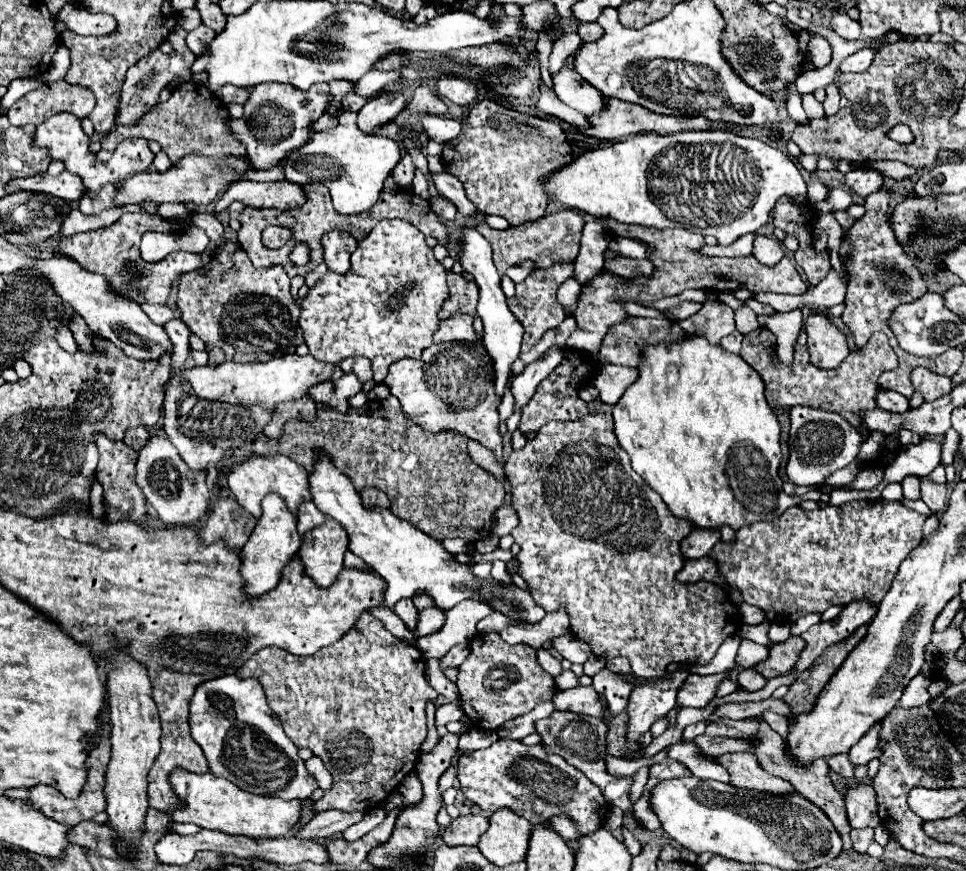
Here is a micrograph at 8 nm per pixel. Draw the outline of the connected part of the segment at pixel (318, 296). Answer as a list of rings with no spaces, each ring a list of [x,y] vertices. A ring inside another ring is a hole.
[[[382,220],[364,240],[358,242],[348,274],[342,276],[326,272],[324,278],[308,290],[308,296],[300,304],[300,328],[304,332],[306,346],[316,360],[326,364],[340,364],[350,356],[364,356],[372,362],[374,382],[382,384],[392,362],[402,358],[420,358],[422,352],[432,344],[432,336],[440,324],[438,312],[446,296],[446,268],[434,258],[434,252],[426,244],[424,234],[406,220]]]

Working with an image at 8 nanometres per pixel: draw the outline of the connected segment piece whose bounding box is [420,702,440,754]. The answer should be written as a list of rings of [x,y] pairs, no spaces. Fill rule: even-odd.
[[[430,702],[426,704],[426,716],[427,716],[427,724],[428,724],[428,735],[423,742],[422,746],[420,746],[420,753],[426,754],[436,746],[439,742],[440,736],[437,732],[437,728],[435,726],[435,710],[436,707],[430,707]]]

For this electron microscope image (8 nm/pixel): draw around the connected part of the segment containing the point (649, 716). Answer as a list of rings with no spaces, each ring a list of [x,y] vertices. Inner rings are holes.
[[[676,670],[670,682],[632,688],[626,706],[626,714],[630,716],[626,730],[626,744],[630,744],[630,752],[626,752],[624,756],[626,760],[642,758],[638,738],[646,730],[650,730],[650,726],[656,720],[664,718],[676,706],[676,692],[680,690],[686,676],[688,676],[686,670]]]

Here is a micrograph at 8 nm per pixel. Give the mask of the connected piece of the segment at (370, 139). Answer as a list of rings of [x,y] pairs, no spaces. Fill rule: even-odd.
[[[342,112],[336,128],[314,132],[308,144],[288,152],[288,156],[282,160],[282,170],[290,182],[324,184],[330,190],[334,210],[350,216],[370,210],[370,206],[378,200],[386,178],[394,172],[400,160],[402,150],[398,142],[382,136],[362,134],[362,130],[356,126],[356,116],[352,116],[352,112]]]

